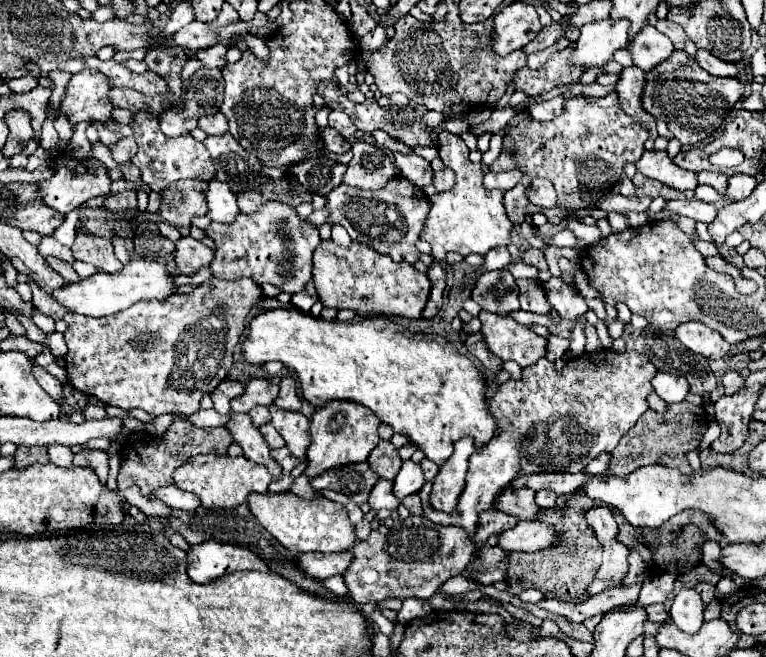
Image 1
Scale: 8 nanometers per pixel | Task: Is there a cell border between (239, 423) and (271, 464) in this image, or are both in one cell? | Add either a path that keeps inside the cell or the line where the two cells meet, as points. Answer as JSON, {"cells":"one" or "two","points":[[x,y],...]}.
{"cells":"one","points":[[266,457]]}

